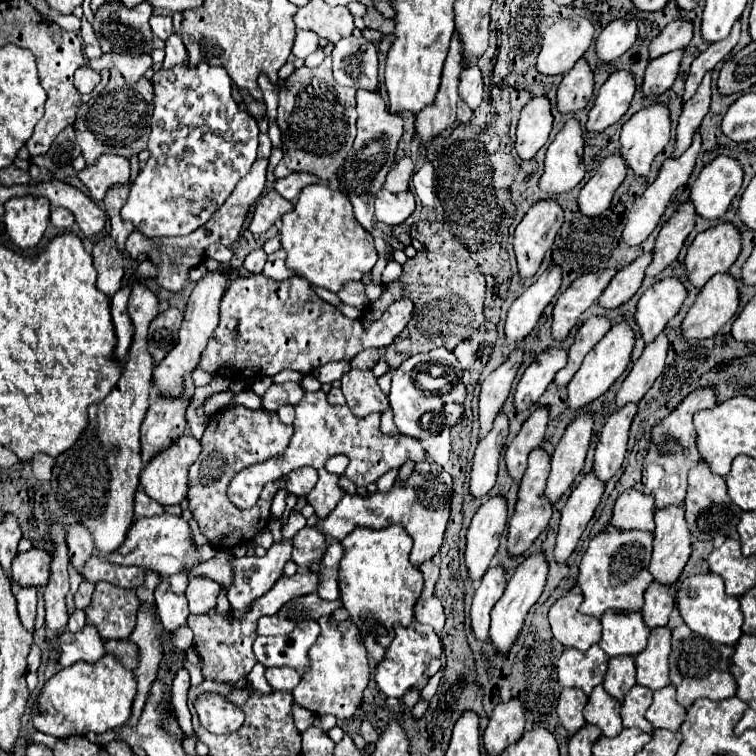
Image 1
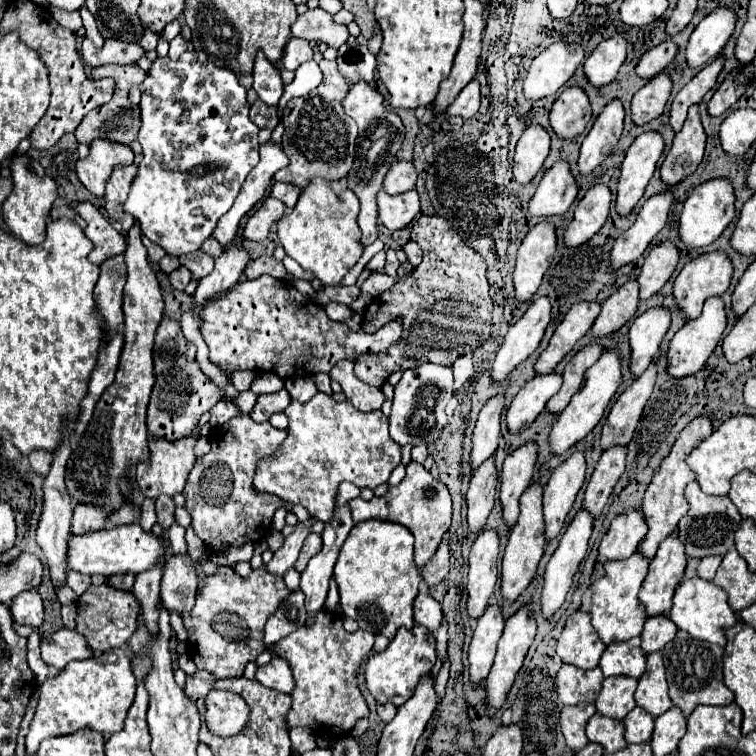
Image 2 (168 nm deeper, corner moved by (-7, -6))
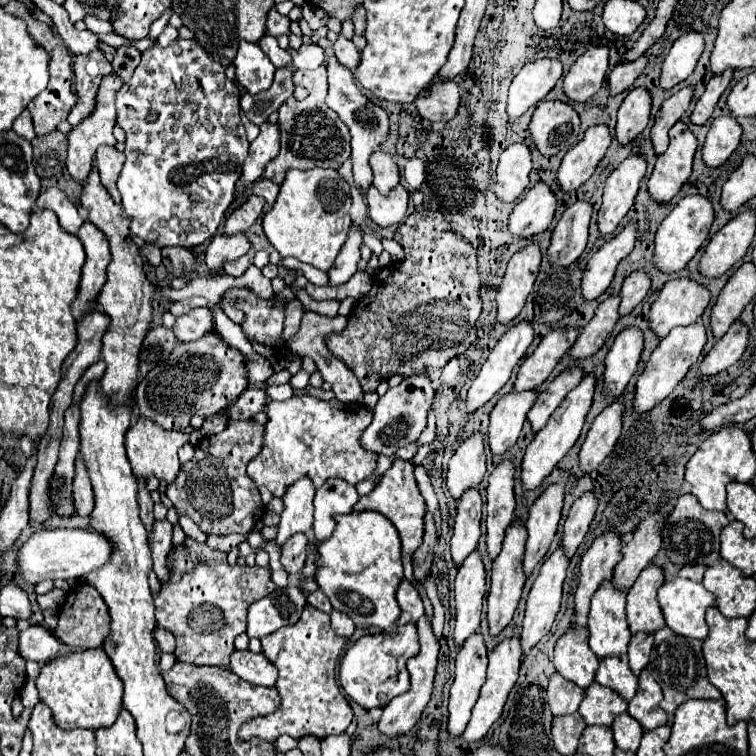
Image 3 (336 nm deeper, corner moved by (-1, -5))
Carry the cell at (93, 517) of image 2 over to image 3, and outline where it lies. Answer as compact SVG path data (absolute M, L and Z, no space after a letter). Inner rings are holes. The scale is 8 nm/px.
M81 458L75 460L75 480L73 480L73 506L77 516L89 516L95 508L93 488L87 476L87 468Z

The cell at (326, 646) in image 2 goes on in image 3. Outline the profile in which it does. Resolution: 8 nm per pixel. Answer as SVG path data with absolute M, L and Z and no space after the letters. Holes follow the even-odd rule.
M307 604L301 618L293 626L283 626L275 634L261 638L261 644L263 654L279 670L275 688L281 694L281 708L273 714L247 722L239 736L243 736L243 740L257 736L275 742L281 734L289 734L297 740L303 736L325 738L331 734L343 734L353 720L353 710L335 680L335 668L341 652L347 646L347 638L335 634L329 614Z

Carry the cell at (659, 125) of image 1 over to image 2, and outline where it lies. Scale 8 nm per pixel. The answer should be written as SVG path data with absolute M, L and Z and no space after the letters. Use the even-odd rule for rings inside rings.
M659 133L639 135L625 155L625 165L621 165L621 175L617 181L615 209L621 217L629 215L637 201L641 199L649 179L653 177L655 165L665 149L663 137Z

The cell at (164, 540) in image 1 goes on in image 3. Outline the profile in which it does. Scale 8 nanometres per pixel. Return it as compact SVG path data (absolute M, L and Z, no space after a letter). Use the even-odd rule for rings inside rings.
M41 530L33 532L29 540L19 550L19 568L21 576L29 584L37 584L41 580L57 580L57 578L81 578L87 572L101 568L113 554L111 540L95 530Z

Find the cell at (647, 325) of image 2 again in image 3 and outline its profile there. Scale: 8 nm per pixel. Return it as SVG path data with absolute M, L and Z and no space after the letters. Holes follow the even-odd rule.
M635 326L623 328L605 358L605 392L619 396L637 372L643 352L643 332Z

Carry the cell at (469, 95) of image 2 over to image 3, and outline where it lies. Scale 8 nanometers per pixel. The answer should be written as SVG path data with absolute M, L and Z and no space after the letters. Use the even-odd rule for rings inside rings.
M453 80L447 82L433 82L429 86L429 96L423 96L423 92L415 98L417 112L431 120L443 120L449 122L455 114L457 108L461 106L461 86Z

